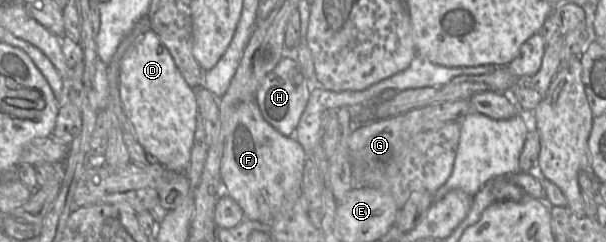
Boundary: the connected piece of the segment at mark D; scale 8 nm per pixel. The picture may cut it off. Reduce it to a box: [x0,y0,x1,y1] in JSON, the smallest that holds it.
[119,31,198,173]

